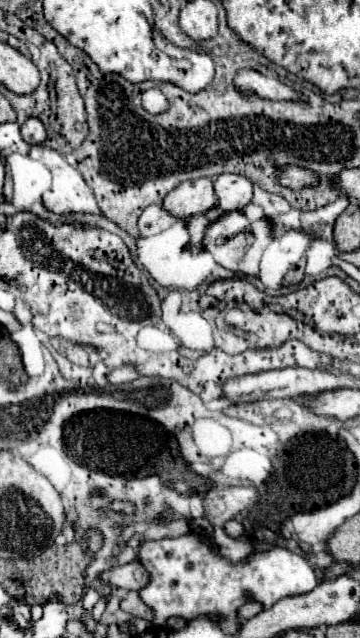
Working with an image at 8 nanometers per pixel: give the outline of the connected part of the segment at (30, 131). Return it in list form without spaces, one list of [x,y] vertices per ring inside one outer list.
[[[28,117],[20,125],[20,133],[26,139],[26,143],[42,143],[46,139],[46,129],[38,117]]]

